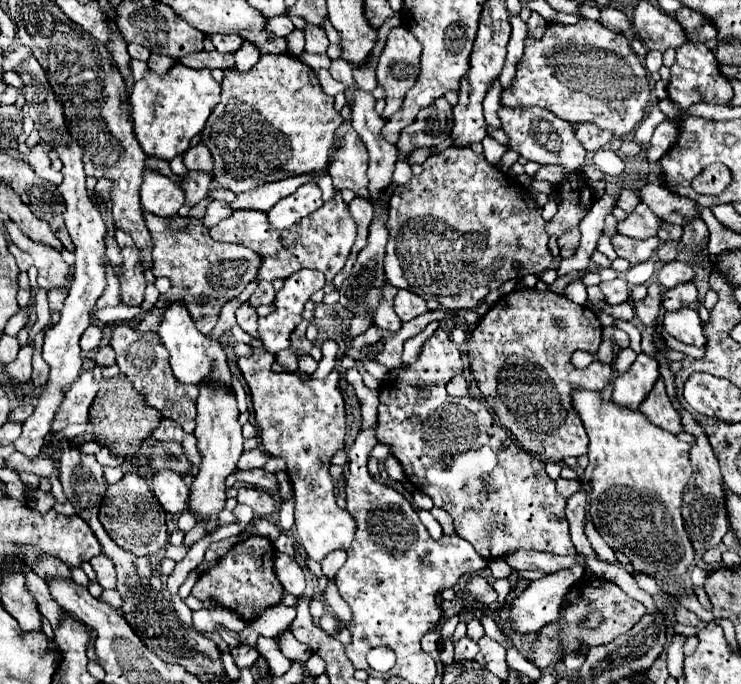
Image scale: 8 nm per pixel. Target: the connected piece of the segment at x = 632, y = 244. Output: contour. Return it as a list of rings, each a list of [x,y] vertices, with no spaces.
[[[613,234],[613,236],[611,236],[611,244],[613,244],[617,256],[629,260],[631,264],[639,264],[639,262],[649,260],[649,258],[653,256],[655,248],[659,246],[659,242],[661,242],[661,240],[659,240],[657,236],[651,236],[651,238],[643,240],[643,242],[639,242],[639,240],[629,240],[629,238],[619,236],[619,234]]]

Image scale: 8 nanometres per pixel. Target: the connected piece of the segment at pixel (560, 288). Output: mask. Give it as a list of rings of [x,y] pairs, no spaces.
[[[590,269],[576,270],[575,272],[571,272],[558,278],[552,285],[549,285],[548,290],[558,294],[564,294],[564,290],[568,284],[591,272],[592,271]]]

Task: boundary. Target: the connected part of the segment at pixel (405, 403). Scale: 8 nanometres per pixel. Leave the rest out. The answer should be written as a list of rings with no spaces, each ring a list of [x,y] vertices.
[[[437,328],[413,364],[389,370],[381,382],[377,440],[391,448],[391,454],[401,462],[407,480],[411,478],[411,484],[427,494],[435,502],[435,508],[443,508],[453,516],[457,534],[473,544],[477,552],[525,548],[559,556],[575,554],[569,522],[565,518],[567,498],[557,494],[555,480],[545,472],[545,462],[521,450],[511,434],[495,422],[485,404],[473,398],[453,398],[447,394],[445,384],[455,374],[463,374],[463,370],[465,366],[459,348],[445,330]]]

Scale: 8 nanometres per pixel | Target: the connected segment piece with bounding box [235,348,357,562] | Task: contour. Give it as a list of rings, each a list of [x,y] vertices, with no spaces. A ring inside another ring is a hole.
[[[253,348],[249,356],[237,356],[235,362],[249,384],[259,440],[265,454],[283,458],[295,490],[295,524],[301,546],[309,558],[321,562],[333,550],[347,550],[353,542],[357,524],[347,510],[339,508],[329,476],[331,456],[345,446],[347,414],[339,386],[339,370],[333,368],[323,380],[301,382],[299,374],[271,372],[275,354],[265,348]]]

